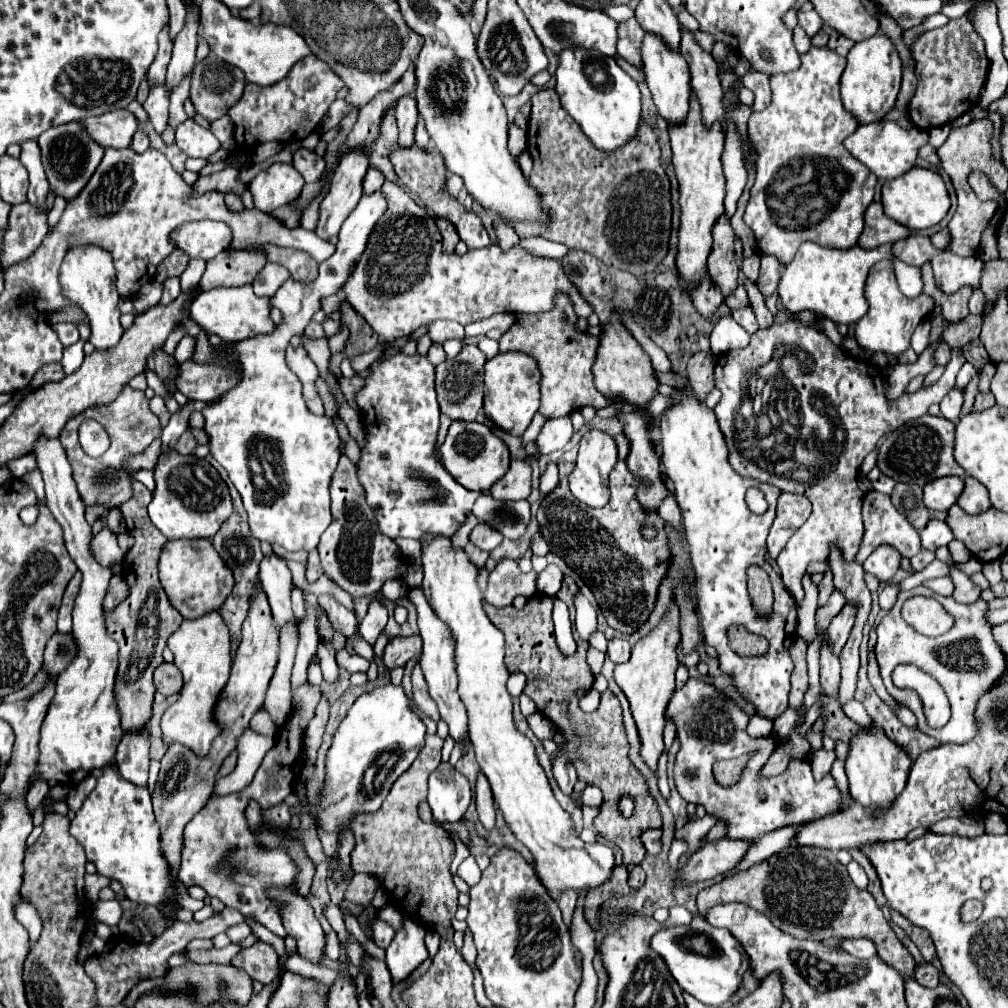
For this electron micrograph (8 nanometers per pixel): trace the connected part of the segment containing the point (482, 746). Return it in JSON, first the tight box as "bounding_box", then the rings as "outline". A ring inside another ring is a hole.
{"bounding_box":[421,536,615,898],"outline":[[[433,536],[431,540],[423,538],[421,560],[423,560],[423,570],[425,570],[425,578],[423,578],[425,596],[431,604],[431,608],[435,608],[437,616],[443,622],[447,622],[447,626],[451,628],[455,642],[457,642],[455,644],[455,652],[457,652],[455,662],[457,662],[457,672],[459,672],[459,696],[461,696],[463,704],[467,706],[471,744],[475,748],[479,766],[491,784],[495,806],[501,810],[501,814],[503,814],[505,822],[511,826],[513,834],[531,850],[531,854],[535,858],[535,870],[553,898],[557,898],[563,890],[569,890],[569,888],[579,892],[583,886],[595,888],[595,886],[603,884],[611,876],[611,870],[615,866],[613,850],[603,844],[585,844],[583,840],[579,840],[575,836],[573,820],[557,804],[557,800],[551,792],[551,786],[547,782],[547,776],[537,762],[535,748],[533,748],[531,740],[525,734],[521,734],[513,724],[513,716],[511,716],[513,700],[505,688],[505,682],[509,678],[509,672],[503,662],[503,642],[505,640],[503,640],[503,632],[491,624],[491,620],[487,618],[487,614],[483,610],[483,594],[477,584],[479,566],[475,566],[469,560],[469,556],[465,554],[463,548],[455,548],[449,536]]]}

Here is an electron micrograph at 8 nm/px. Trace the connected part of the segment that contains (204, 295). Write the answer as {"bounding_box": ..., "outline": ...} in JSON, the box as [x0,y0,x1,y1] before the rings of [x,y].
{"bounding_box":[191,284,275,342],"outline":[[[243,284],[237,288],[213,288],[207,292],[199,292],[191,304],[191,320],[201,326],[207,334],[217,334],[225,342],[245,340],[257,334],[267,334],[275,328],[273,320],[269,318],[269,298],[255,296],[251,284]]]}

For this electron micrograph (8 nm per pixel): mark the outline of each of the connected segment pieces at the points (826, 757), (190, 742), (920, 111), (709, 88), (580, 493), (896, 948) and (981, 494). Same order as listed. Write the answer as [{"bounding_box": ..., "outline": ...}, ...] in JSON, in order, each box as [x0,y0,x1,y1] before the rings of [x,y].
[{"bounding_box":[811,748,835,780],"outline":[[[819,748],[813,752],[813,758],[811,758],[811,766],[813,766],[813,774],[815,774],[815,780],[821,780],[829,770],[831,770],[831,764],[835,760],[835,750],[825,750],[825,748]]]},{"bounding_box":[161,612,231,756],"outline":[[[209,612],[207,616],[195,620],[183,620],[179,630],[171,634],[169,648],[175,656],[175,666],[181,670],[185,684],[183,690],[179,692],[179,698],[165,710],[161,718],[163,742],[167,748],[177,742],[193,750],[197,756],[207,756],[211,742],[221,732],[219,724],[215,722],[213,710],[221,690],[229,680],[229,668],[231,668],[227,624],[223,624],[219,612]]]},{"bounding_box":[909,12,989,130],"outline":[[[971,12],[957,20],[949,20],[941,28],[921,34],[913,46],[913,56],[917,60],[917,86],[909,100],[909,118],[915,126],[931,130],[949,124],[975,106],[973,94],[975,102],[979,102],[979,92],[987,80],[989,58],[985,56],[985,42],[971,22]]]},{"bounding_box":[681,28,725,126],"outline":[[[683,28],[681,30],[681,54],[685,56],[691,72],[691,88],[699,96],[703,108],[703,122],[711,126],[715,122],[725,124],[723,118],[723,88],[719,82],[719,70],[709,52],[705,52],[693,38],[693,32]]]},{"bounding_box":[569,430,617,508],"outline":[[[589,430],[579,444],[579,456],[575,462],[575,470],[569,476],[569,488],[571,488],[573,496],[591,508],[605,506],[609,502],[609,480],[607,480],[607,476],[613,470],[615,462],[617,462],[615,440],[601,430]]]},{"bounding_box":[697,846,915,976],"outline":[[[787,846],[779,854],[773,854],[771,858],[763,860],[761,864],[749,868],[747,872],[741,872],[731,878],[723,878],[721,882],[715,882],[709,888],[703,888],[697,894],[697,910],[701,916],[705,916],[713,906],[717,904],[729,904],[729,902],[743,902],[757,912],[763,912],[779,930],[785,934],[791,934],[799,940],[829,940],[829,938],[869,938],[873,940],[877,948],[877,956],[885,960],[887,964],[895,966],[903,976],[907,972],[915,972],[915,962],[907,948],[897,940],[895,932],[891,930],[889,922],[883,918],[881,910],[877,908],[873,896],[869,892],[859,892],[855,884],[849,880],[849,874],[845,866],[837,860],[835,852],[823,850],[823,848],[811,848],[811,846]]]},{"bounding_box":[957,476,991,514],"outline":[[[971,476],[965,478],[965,490],[963,490],[963,494],[959,496],[957,504],[959,504],[967,514],[981,514],[981,512],[987,512],[987,510],[991,508],[987,490],[983,488],[983,484],[979,484],[979,482],[977,482],[975,478],[971,478]]]}]

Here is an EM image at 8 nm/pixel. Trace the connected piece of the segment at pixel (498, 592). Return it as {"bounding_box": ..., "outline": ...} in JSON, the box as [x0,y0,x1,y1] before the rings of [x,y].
{"bounding_box":[485,560,535,608],"outline":[[[501,560],[489,574],[489,584],[485,590],[485,602],[503,608],[513,602],[515,596],[531,598],[535,596],[535,572],[523,574],[515,560]]]}

